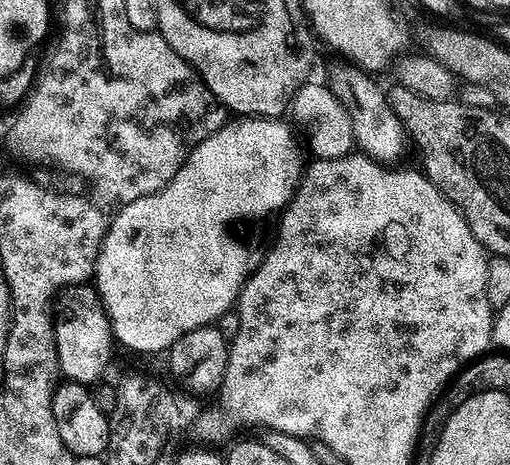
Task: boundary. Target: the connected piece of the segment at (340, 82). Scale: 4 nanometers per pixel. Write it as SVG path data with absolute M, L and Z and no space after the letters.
M343 67L347 69L339 69L329 79L329 86L335 93L337 99L344 105L352 119L352 129L355 135L354 144L358 146L367 156L374 158L375 161L384 163L395 163L399 156L403 153L403 141L405 145L405 134L403 132L403 124L401 119L397 119L397 115L393 111L393 107L387 101L387 94L384 86L379 86L375 79L367 72L353 68Z

